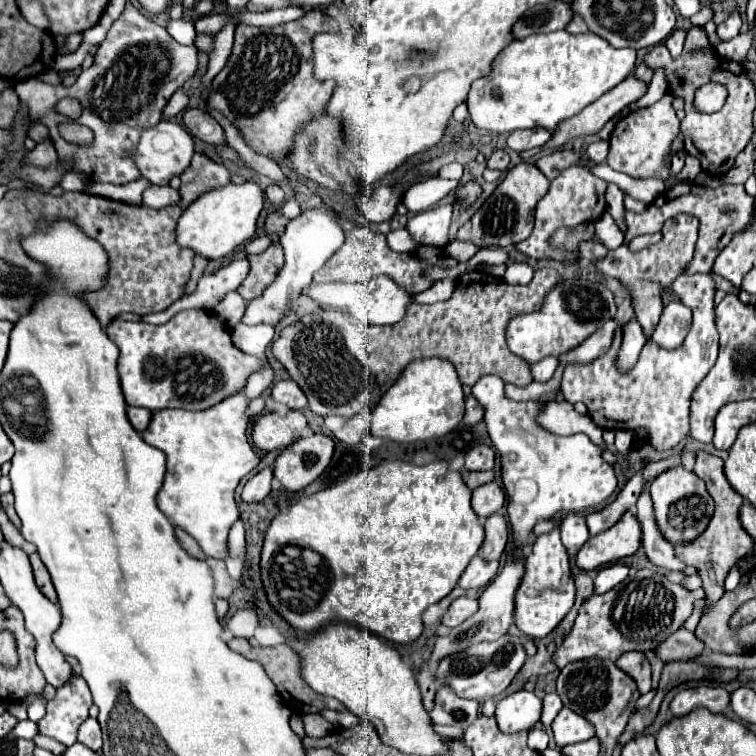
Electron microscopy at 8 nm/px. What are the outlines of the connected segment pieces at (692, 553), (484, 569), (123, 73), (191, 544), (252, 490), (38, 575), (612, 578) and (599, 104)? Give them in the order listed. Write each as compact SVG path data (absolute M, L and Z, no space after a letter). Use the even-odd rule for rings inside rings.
M699 452L697 454L697 462L695 462L695 470L693 470L701 480L705 480L707 484L707 490L709 494L713 496L715 500L715 514L711 518L711 524L709 528L693 542L693 544L687 544L683 542L683 546L675 546L675 554L679 558L683 558L687 562L687 566L697 566L699 568L699 574L703 578L703 588L707 592L707 606L703 610L709 610L723 594L723 582L729 574L729 570L733 568L733 564L743 558L745 554L749 554L753 550L753 540L751 536L745 532L745 528L741 526L741 520L739 520L739 508L743 504L743 498L731 488L731 484L727 482L725 474L723 474L723 460L717 458L717 456L711 456L707 452Z
M475 556L467 570L463 572L463 578L459 578L459 586L461 588L473 588L473 590L481 590L485 588L497 574L497 568L499 568L499 562L493 560L493 562L487 562L479 556Z
M127 2L121 16L113 22L105 40L99 44L93 66L81 70L73 86L51 86L35 78L27 78L15 82L15 92L29 106L29 114L49 128L59 158L69 158L75 166L89 166L89 176L93 182L127 184L141 176L139 170L135 170L135 162L131 162L127 150L139 142L139 136L147 126L155 126L161 120L163 108L171 94L181 88L183 82L195 74L195 70L197 48L177 44L165 28L145 18L131 2ZM67 96L77 98L83 104L83 114L75 122L93 128L95 138L91 144L91 158L83 158L83 146L69 144L59 134L63 116L55 114L55 102Z
M175 528L175 534L177 534L177 538L179 538L179 544L185 548L185 552L189 552L191 556L195 556L195 558L199 558L199 556L203 556L201 552L201 548L199 548L199 544L195 542L195 538L191 538L189 534L185 534L185 530L181 530L181 528Z
M263 468L261 472L257 472L243 486L243 492L241 492L243 502L261 502L271 492L271 480L273 480L273 470L271 468Z
M31 554L31 566L33 566L33 576L35 576L35 584L37 588L51 600L57 604L57 594L55 594L55 588L53 588L53 582L51 582L51 576L45 568L45 564L41 562L39 554Z
M609 564L609 566L601 568L595 578L595 594L609 592L613 586L623 582L627 578L627 574L629 574L629 568L625 564Z
M627 76L625 82L603 94L595 104L583 108L575 118L569 118L567 122L559 124L559 130L555 136L547 142L551 148L561 148L575 136L585 136L585 134L595 134L603 128L605 122L609 122L613 116L617 116L623 108L635 104L639 98L643 98L647 92L647 82Z

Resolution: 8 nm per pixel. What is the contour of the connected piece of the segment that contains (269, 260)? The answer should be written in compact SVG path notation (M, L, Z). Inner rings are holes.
M271 244L263 254L257 254L255 258L249 258L251 272L239 286L239 294L245 300L259 298L263 290L275 280L279 266L283 266L283 248L279 244Z

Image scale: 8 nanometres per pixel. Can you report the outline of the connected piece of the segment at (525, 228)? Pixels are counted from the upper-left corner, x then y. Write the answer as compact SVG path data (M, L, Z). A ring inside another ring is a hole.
M521 162L513 166L505 180L495 188L489 200L457 230L455 240L471 242L475 246L513 246L525 240L533 230L533 210L541 196L549 190L549 180L545 174L535 166Z

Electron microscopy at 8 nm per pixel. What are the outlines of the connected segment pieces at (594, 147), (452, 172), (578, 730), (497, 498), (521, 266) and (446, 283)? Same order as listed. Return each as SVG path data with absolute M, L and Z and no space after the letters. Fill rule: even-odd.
M599 140L590 144L586 150L587 156L596 163L604 162L609 152L609 142Z
M460 163L447 164L447 166L443 166L443 168L439 170L439 176L441 176L441 178L455 178L455 180L461 180L464 170L464 166Z
M561 708L561 712L553 720L553 736L555 736L557 746L563 748L567 744L577 744L577 742L585 742L593 738L595 728L583 716L575 714L573 710Z
M489 482L473 490L473 510L481 522L485 522L491 514L499 512L503 504L505 504L505 492L497 482Z
M512 263L507 266L503 280L511 285L528 284L534 276L534 269L527 263Z
M443 278L437 280L429 290L425 290L423 294L417 294L415 300L417 304L435 304L435 302L445 302L451 298L451 294L455 292L455 280L451 278Z

